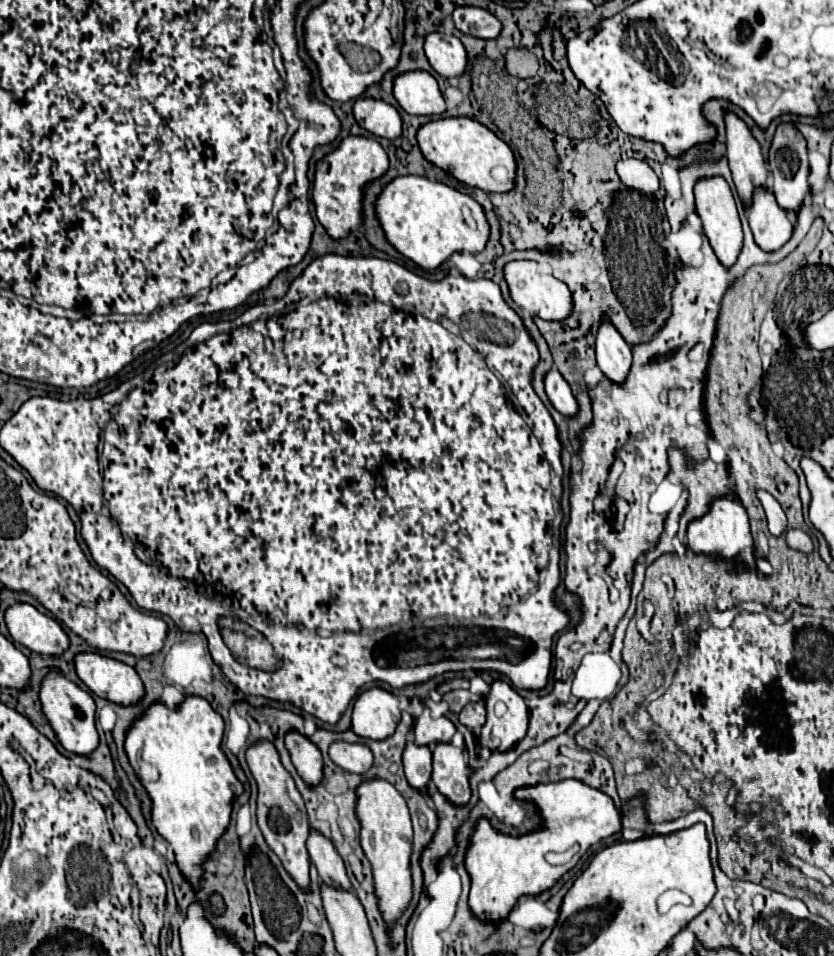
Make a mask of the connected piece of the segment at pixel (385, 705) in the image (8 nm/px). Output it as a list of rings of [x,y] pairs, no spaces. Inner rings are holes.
[[[373,688],[359,694],[353,708],[353,732],[357,736],[385,740],[385,736],[393,736],[397,720],[401,720],[401,708],[391,692]]]

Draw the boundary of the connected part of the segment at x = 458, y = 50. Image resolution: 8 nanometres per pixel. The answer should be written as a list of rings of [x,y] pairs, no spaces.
[[[433,32],[425,40],[425,54],[433,70],[443,78],[459,78],[467,68],[467,50],[453,34]]]

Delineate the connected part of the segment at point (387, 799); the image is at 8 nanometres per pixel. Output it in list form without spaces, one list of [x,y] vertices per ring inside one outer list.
[[[381,778],[363,782],[357,788],[357,816],[361,820],[361,846],[373,866],[373,882],[377,892],[377,904],[387,928],[399,920],[407,910],[413,896],[411,880],[411,852],[413,852],[413,828],[409,810],[397,788]]]

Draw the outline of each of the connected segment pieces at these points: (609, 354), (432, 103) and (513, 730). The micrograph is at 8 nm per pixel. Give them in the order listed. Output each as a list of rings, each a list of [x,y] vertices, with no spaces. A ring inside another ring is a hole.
[[[607,318],[599,326],[595,348],[597,348],[597,366],[601,368],[601,372],[609,380],[613,380],[613,384],[623,384],[625,376],[629,374],[633,356],[629,344],[607,322]]]
[[[415,70],[397,76],[393,94],[399,106],[409,114],[431,116],[431,114],[443,114],[447,110],[437,80],[429,72]]]
[[[495,680],[485,700],[487,722],[481,728],[479,742],[493,752],[507,752],[525,738],[529,710],[525,700],[505,682]]]

